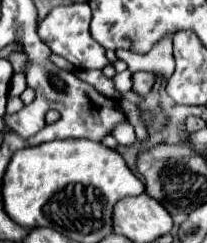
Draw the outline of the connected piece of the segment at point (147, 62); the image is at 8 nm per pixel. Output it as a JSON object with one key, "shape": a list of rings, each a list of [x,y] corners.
{"shape":[[[165,36],[165,40],[159,40],[153,46],[149,54],[133,54],[133,52],[125,52],[125,50],[117,50],[115,52],[119,60],[123,60],[131,72],[137,70],[151,70],[157,74],[163,74],[165,78],[169,78],[175,70],[175,60],[173,60],[173,52],[171,52],[171,36]]]}

